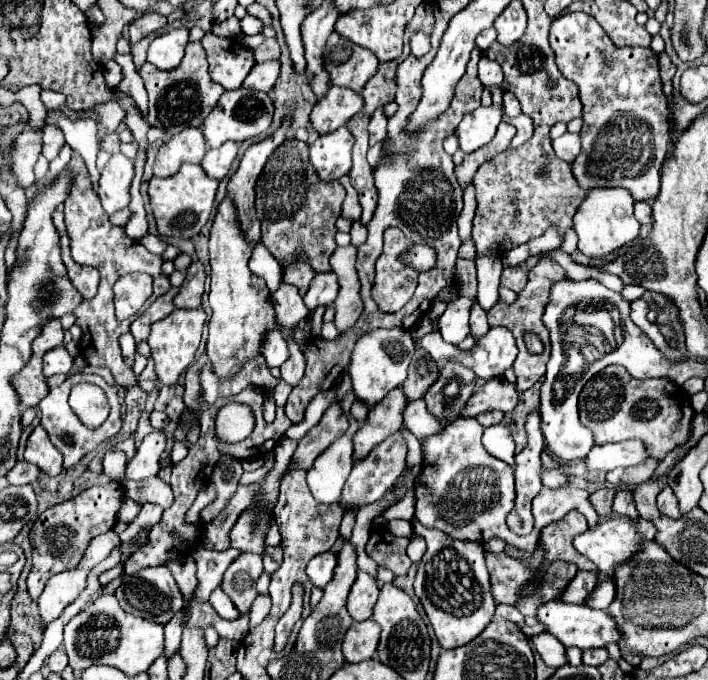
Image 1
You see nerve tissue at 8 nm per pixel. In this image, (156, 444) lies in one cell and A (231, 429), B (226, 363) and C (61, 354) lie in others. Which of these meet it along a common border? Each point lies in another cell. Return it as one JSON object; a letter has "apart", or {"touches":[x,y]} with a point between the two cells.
{"A":"apart","B":"apart","C":"apart"}

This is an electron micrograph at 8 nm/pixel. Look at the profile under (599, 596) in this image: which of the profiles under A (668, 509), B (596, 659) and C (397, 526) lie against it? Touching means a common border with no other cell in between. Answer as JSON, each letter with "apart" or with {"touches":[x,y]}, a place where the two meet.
{"A":"apart","B":"apart","C":"apart"}

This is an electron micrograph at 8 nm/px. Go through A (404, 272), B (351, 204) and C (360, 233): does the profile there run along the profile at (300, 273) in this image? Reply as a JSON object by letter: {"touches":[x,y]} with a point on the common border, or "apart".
{"A":"apart","B":"apart","C":"apart"}

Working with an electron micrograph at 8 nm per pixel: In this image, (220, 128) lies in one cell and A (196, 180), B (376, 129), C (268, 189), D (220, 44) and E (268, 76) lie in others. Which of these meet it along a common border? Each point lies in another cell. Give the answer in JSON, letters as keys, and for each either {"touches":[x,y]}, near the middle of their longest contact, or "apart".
{"A":"apart","B":"apart","C":"apart","D":{"touches":[234,89]},"E":{"touches":[255,90]}}

